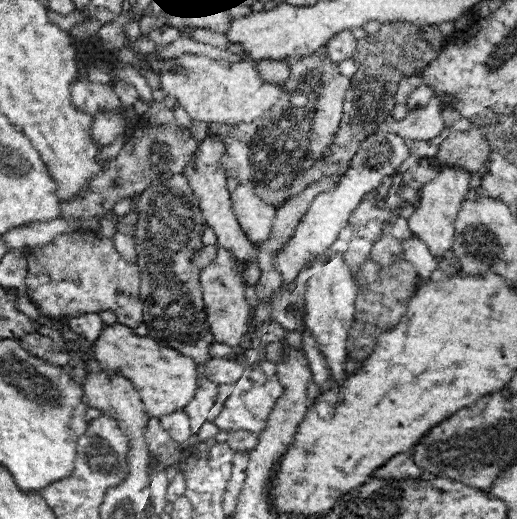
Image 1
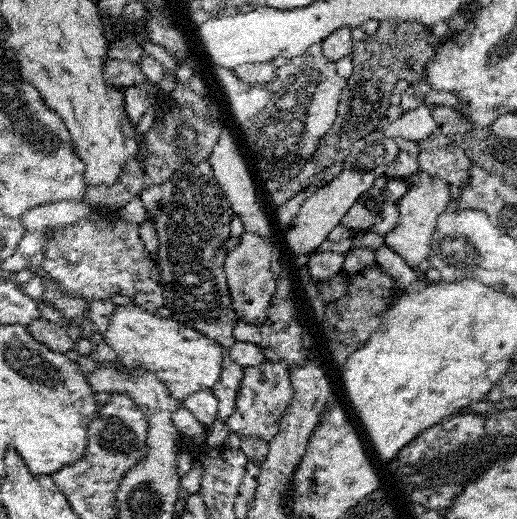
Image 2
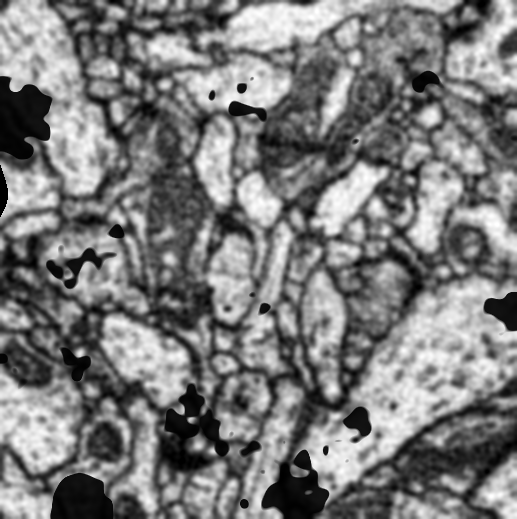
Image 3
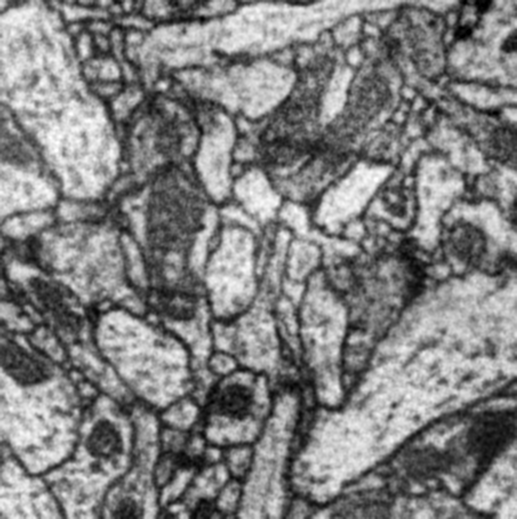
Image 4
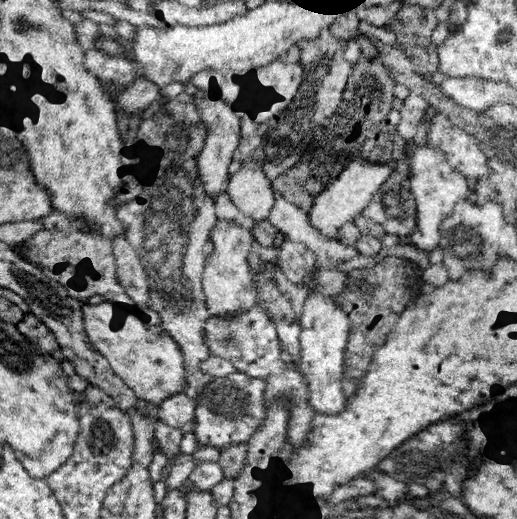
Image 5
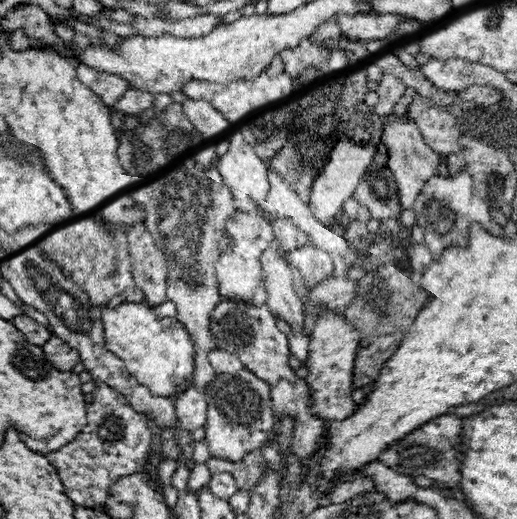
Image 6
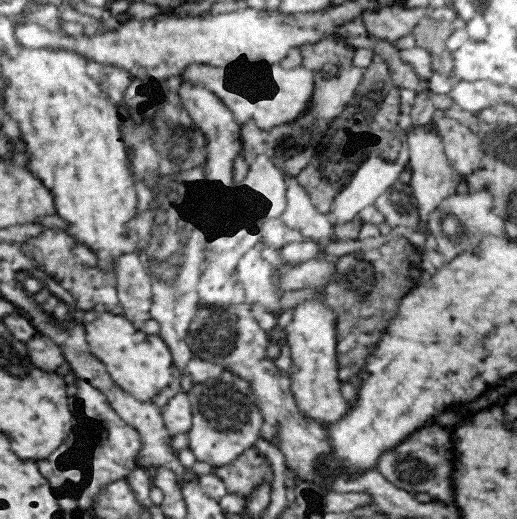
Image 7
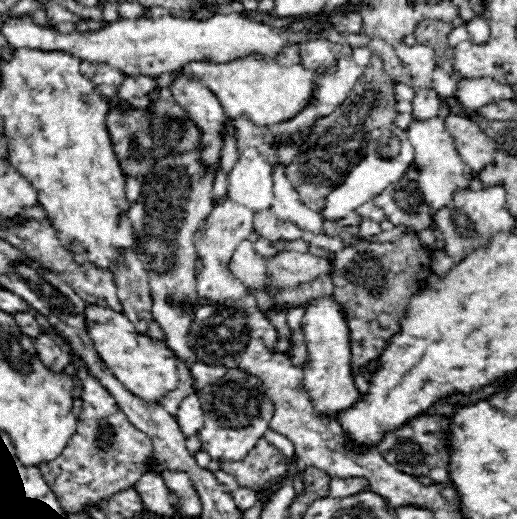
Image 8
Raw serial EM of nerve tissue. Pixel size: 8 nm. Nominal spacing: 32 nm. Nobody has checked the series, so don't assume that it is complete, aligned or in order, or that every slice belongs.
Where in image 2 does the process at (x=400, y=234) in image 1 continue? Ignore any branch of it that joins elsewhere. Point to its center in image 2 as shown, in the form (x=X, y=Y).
(x=367, y=240)

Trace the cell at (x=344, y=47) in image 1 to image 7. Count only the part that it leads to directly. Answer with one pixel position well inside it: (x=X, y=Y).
(x=355, y=28)

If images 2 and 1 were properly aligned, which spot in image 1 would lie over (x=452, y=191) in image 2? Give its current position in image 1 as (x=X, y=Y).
(x=474, y=176)

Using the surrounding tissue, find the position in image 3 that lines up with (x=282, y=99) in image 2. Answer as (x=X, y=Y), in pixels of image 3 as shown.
(x=301, y=88)

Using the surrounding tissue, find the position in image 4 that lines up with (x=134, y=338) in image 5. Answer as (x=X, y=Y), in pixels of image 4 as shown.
(x=140, y=342)

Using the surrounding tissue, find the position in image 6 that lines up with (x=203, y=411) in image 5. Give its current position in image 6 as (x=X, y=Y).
(x=216, y=413)

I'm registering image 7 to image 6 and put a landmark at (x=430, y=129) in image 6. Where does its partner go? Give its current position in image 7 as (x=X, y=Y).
(x=453, y=150)

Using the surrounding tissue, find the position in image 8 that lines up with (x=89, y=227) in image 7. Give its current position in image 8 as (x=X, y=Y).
(x=76, y=218)

